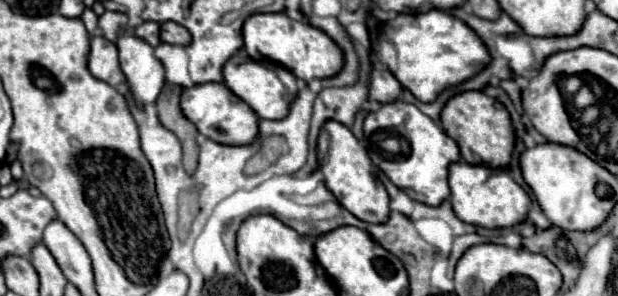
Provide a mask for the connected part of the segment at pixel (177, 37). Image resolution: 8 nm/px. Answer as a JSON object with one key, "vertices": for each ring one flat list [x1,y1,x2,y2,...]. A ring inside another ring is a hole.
{"vertices":[[163,22,161,24,161,40,167,44,177,44,177,46,189,46,191,44,191,34,185,26,177,22]]}

